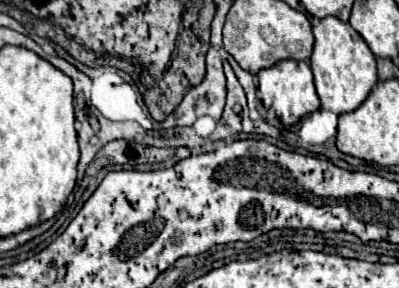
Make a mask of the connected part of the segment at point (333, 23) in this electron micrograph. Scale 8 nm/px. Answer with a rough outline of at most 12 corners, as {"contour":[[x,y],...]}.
{"contour":[[335,16],[315,22],[321,106],[357,110],[377,84],[365,40]]}

